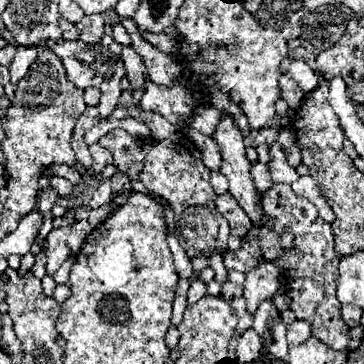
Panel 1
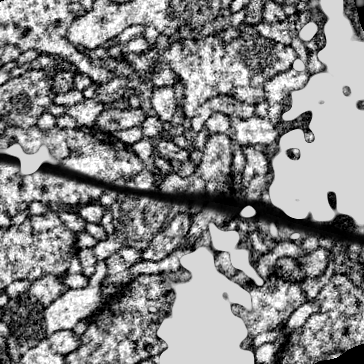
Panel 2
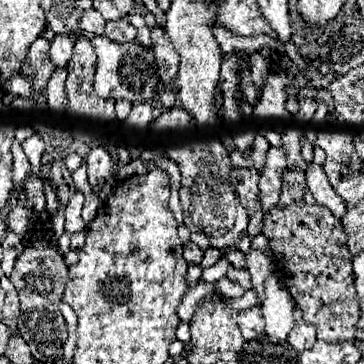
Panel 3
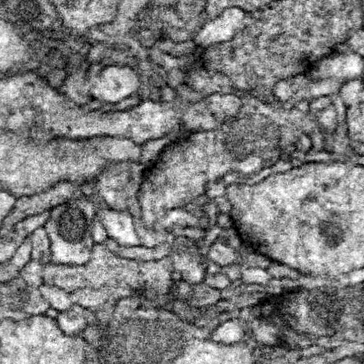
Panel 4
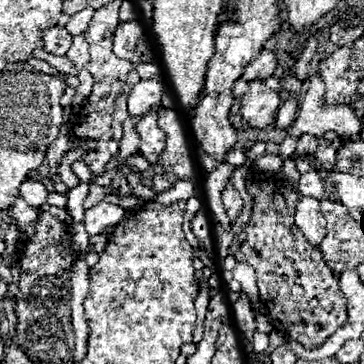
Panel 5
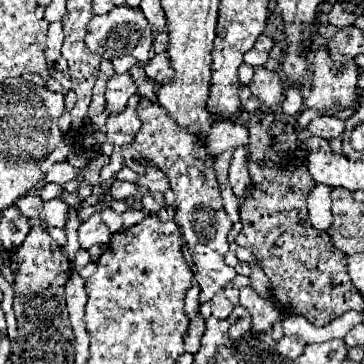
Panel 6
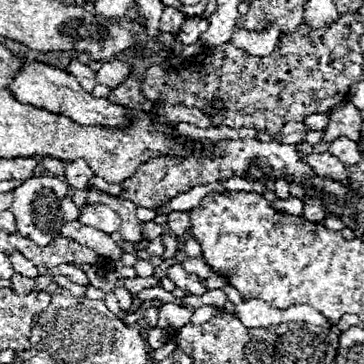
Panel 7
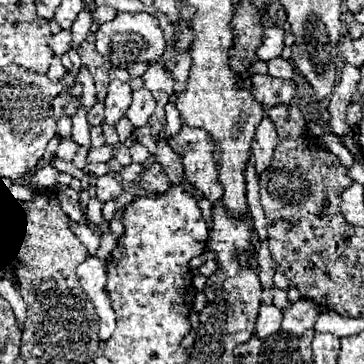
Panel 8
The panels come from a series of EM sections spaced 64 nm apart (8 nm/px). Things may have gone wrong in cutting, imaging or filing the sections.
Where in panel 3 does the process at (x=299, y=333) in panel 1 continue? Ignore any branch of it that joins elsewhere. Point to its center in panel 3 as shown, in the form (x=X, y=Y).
(x=303, y=337)

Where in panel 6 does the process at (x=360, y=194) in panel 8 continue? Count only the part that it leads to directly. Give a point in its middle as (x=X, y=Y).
(x=319, y=200)

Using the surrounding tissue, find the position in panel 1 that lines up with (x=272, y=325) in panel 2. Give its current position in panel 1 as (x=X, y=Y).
(x=339, y=131)

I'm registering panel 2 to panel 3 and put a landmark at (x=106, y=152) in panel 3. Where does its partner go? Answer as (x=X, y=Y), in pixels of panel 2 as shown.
(x=150, y=124)

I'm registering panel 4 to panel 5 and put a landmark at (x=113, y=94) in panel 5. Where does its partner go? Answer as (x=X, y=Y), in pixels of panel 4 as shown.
(x=124, y=260)

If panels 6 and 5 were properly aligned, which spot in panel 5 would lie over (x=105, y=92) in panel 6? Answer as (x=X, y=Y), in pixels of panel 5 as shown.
(x=131, y=100)

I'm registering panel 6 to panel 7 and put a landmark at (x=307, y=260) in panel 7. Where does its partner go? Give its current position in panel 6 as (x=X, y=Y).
(x=140, y=333)

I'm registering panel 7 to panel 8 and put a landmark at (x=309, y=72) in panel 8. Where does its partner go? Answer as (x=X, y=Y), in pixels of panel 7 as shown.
(x=117, y=47)

